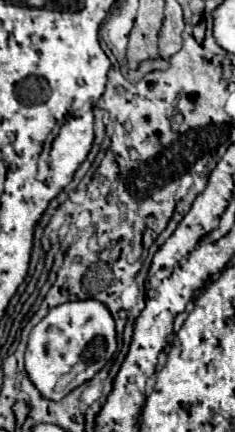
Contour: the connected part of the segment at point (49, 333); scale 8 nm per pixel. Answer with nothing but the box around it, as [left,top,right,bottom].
[25,302,115,400]

